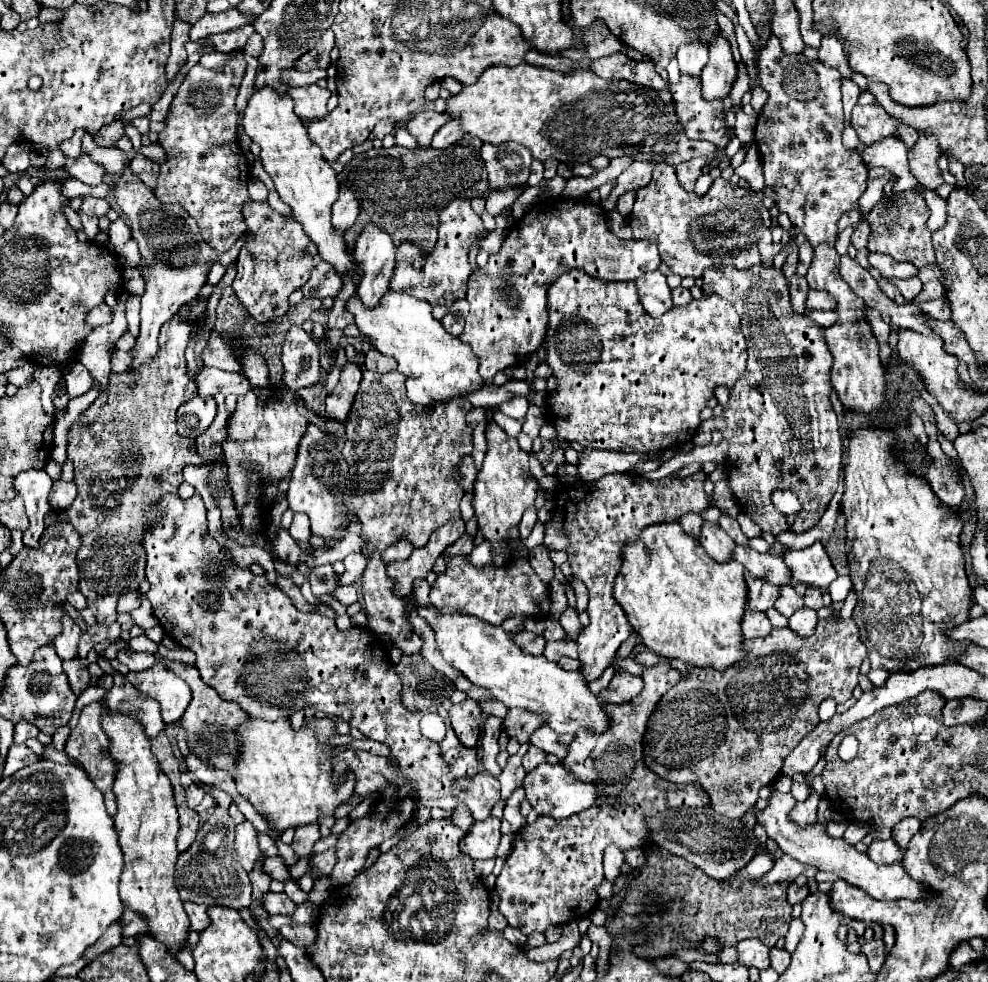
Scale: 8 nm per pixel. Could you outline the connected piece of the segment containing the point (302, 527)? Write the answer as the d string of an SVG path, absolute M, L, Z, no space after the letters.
M295 513L293 517L293 523L289 527L289 533L295 541L307 541L311 537L311 529L309 529L309 517L307 515L301 515L301 513Z

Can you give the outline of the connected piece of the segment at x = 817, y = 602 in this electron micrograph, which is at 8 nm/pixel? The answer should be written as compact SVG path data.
M807 587L805 591L805 607L809 609L821 609L823 607L823 591L821 589L813 589L813 587Z

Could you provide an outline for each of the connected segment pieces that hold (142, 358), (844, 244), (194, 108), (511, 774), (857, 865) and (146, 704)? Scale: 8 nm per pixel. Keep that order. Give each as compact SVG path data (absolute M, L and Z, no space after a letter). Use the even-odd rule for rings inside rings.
M143 259L143 265L145 265L145 269L141 271L141 275L147 283L145 283L145 293L141 297L141 331L139 331L137 343L133 347L135 349L135 359L133 359L133 367L129 371L137 369L141 363L149 363L149 359L153 359L153 355L157 353L157 337L159 337L161 325L167 323L183 303L189 303L199 295L199 289L207 283L207 275L209 275L209 269L211 269L211 265L189 265L189 267L175 269L171 265L155 265L155 261L145 261L145 259Z
M859 223L855 225L850 225L838 234L837 240L835 242L835 249L840 256L847 254L847 250L850 245L851 235L858 224Z
M241 51L231 53L231 57L215 69L205 69L197 63L183 79L157 141L165 149L167 161L161 165L155 197L161 203L181 205L197 221L203 241L219 253L227 253L245 233L241 203L249 201L249 169L237 145L235 111L235 97L245 67L247 61Z
M529 743L521 745L519 751L517 751L515 755L511 755L509 761L507 761L507 765L503 767L503 771L501 771L501 775L499 775L501 797L503 797L503 799L511 797L511 793L517 789L517 783L523 781L523 777L525 777L525 769L523 769L523 765L521 765L521 757L529 751L529 747L531 747Z
M777 791L777 793L771 795L769 809L765 809L765 811L759 813L759 823L765 825L767 835L777 841L777 845L781 847L783 853L791 855L793 859L799 859L801 863L813 865L813 867L817 867L821 871L837 873L843 881L847 881L849 885L861 887L867 895L871 895L873 899L879 899L879 901L893 901L893 899L921 901L921 899L931 899L933 891L925 883L919 883L919 881L911 879L907 875L907 871L903 869L901 863L895 863L895 865L877 865L865 853L859 853L855 847L847 845L843 839L831 839L831 837L827 837L823 825L801 829L797 823L789 821L787 815L789 815L789 811L791 811L793 805L795 805L795 799L793 799L791 793L779 793Z
M113 673L113 679L115 679L115 685L105 695L107 707L113 711L131 713L133 717L141 719L141 723L147 729L145 733L149 739L157 737L157 733L161 733L165 729L165 723L159 713L161 711L159 703L147 695L141 695L123 675Z

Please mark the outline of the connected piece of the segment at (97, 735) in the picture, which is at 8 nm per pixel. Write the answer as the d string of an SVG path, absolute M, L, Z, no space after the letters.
M99 701L89 703L87 707L83 707L81 717L79 717L79 723L77 723L75 729L71 729L71 735L69 735L67 743L65 743L65 753L77 763L77 767L81 767L89 775L89 779L93 781L93 785L103 793L107 813L113 817L117 813L117 805L115 805L115 795L111 791L111 785L115 781L117 763L109 755L109 737L103 733L101 723L99 723L101 713L103 713L103 705Z

